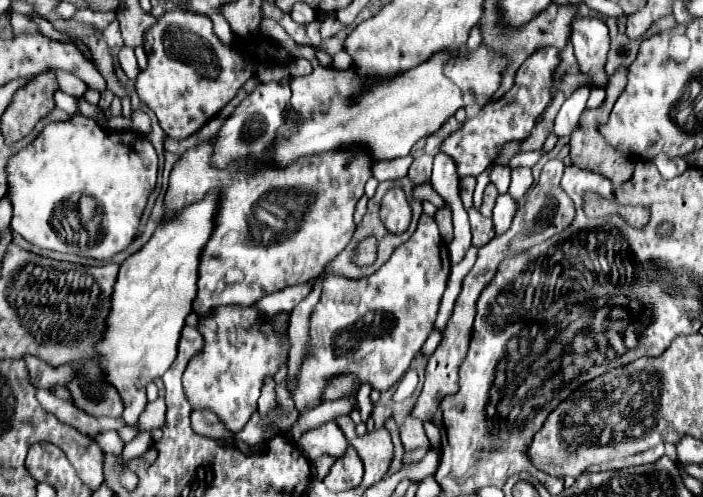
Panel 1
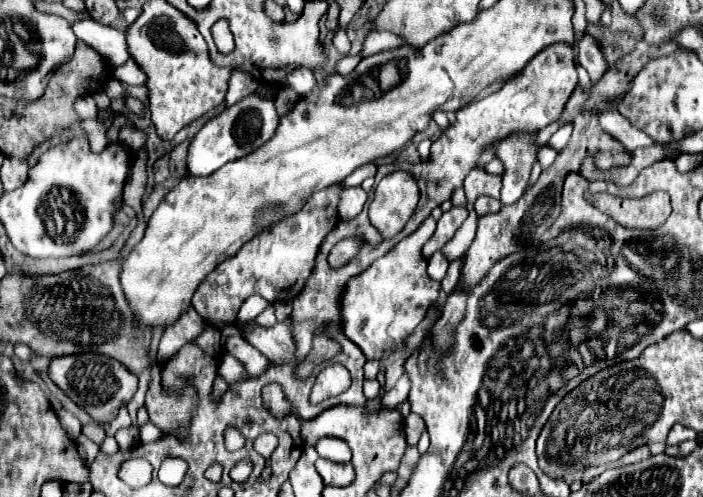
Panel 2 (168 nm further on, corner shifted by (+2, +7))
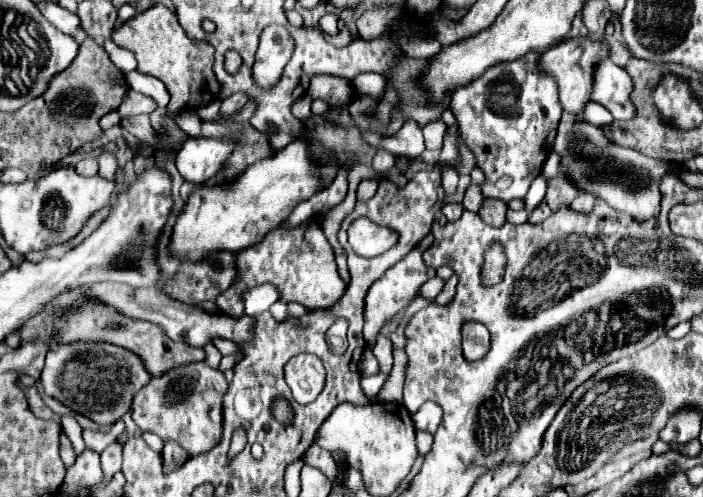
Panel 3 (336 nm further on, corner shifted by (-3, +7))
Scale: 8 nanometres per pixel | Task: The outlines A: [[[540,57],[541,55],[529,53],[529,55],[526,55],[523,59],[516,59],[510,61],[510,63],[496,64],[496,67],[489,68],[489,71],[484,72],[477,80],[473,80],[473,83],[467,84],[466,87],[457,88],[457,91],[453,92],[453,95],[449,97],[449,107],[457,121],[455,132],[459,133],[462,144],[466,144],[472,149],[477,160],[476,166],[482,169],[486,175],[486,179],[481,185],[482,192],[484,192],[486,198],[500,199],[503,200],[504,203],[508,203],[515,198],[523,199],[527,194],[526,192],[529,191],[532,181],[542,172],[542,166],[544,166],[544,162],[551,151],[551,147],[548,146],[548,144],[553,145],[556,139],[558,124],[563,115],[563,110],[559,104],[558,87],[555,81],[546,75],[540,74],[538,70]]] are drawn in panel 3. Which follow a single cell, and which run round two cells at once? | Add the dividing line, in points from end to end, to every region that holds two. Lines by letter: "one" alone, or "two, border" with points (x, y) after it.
A: one

